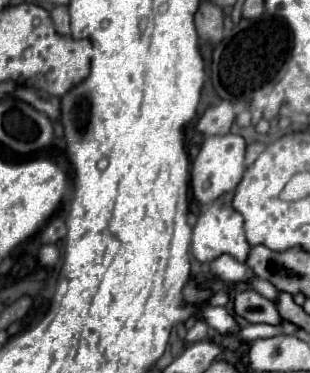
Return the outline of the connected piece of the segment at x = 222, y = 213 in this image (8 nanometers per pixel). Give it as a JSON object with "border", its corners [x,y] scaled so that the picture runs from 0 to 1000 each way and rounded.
{"border":[[[755,517],[716,523],[716,534],[703,534],[690,550],[677,550],[665,566],[652,566],[639,582],[639,598],[619,625],[619,684],[652,705],[677,705],[684,694],[710,689],[716,678],[735,678],[755,694],[768,694],[774,705],[787,705],[794,684],[806,678],[806,651],[794,646],[787,609],[781,609],[787,587],[768,566],[748,560],[748,528],[755,528]]]}

